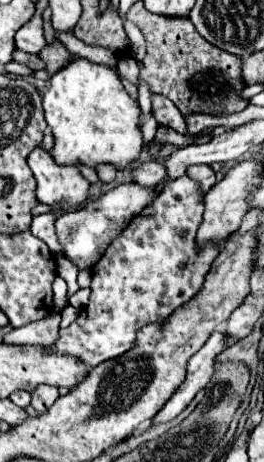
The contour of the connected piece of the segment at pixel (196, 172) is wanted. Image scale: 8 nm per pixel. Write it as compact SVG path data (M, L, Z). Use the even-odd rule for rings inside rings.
M192 165L192 167L186 169L186 175L200 183L202 195L216 183L216 175L214 175L214 171L208 165Z

